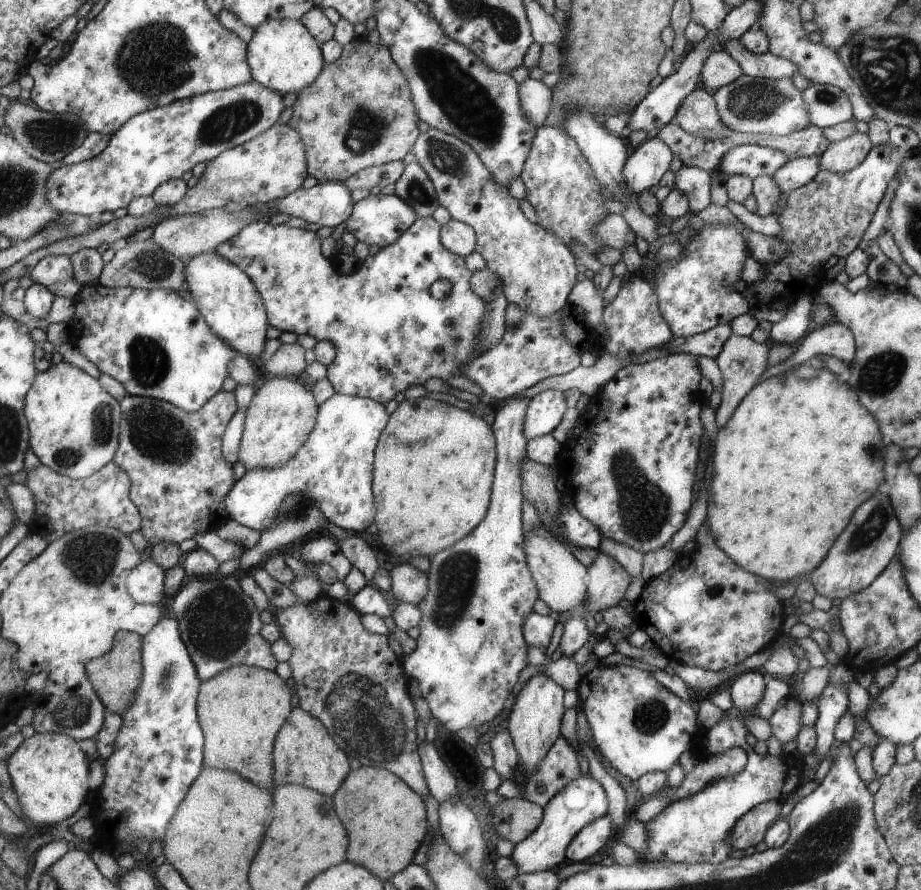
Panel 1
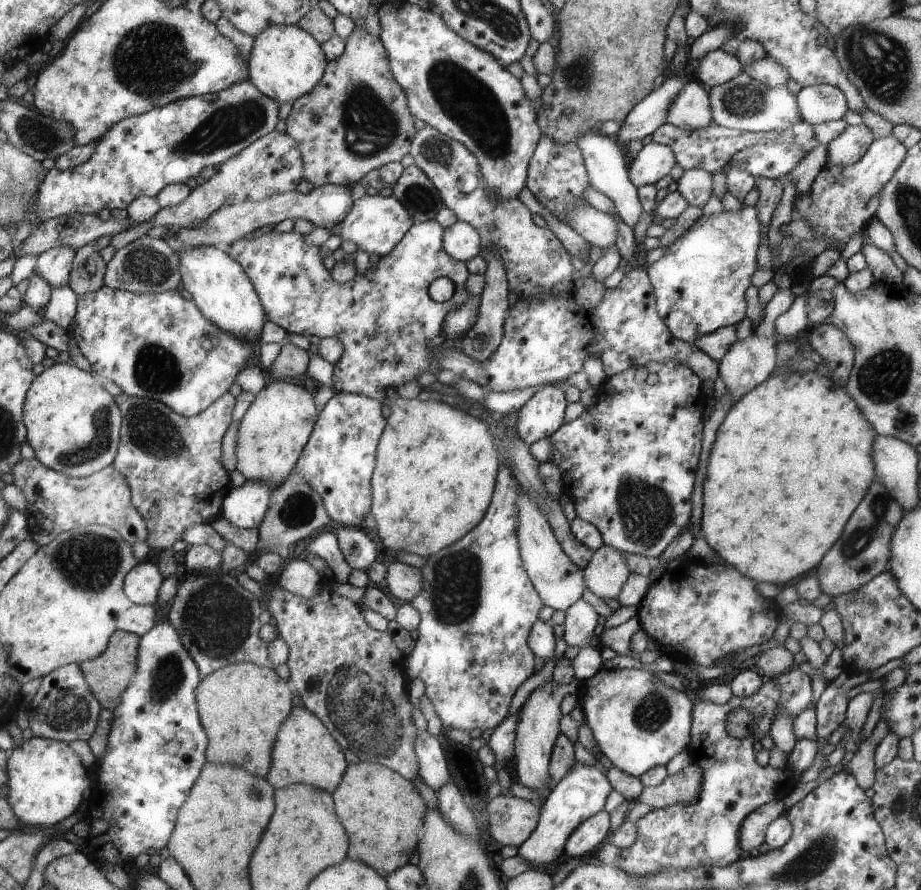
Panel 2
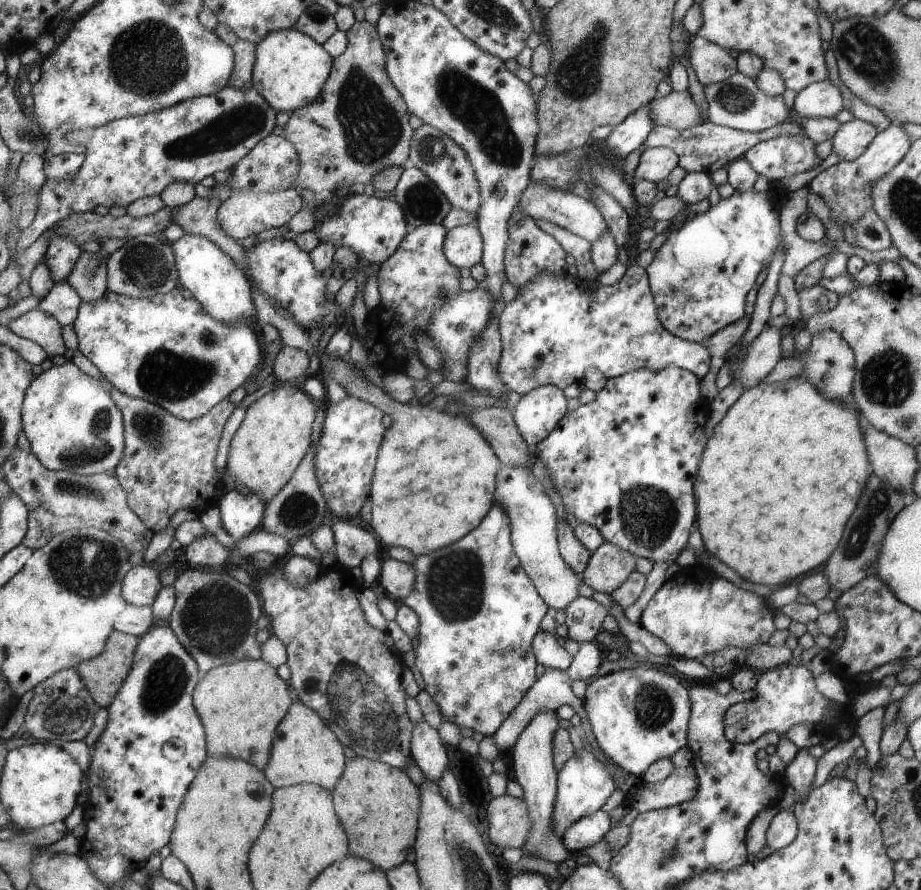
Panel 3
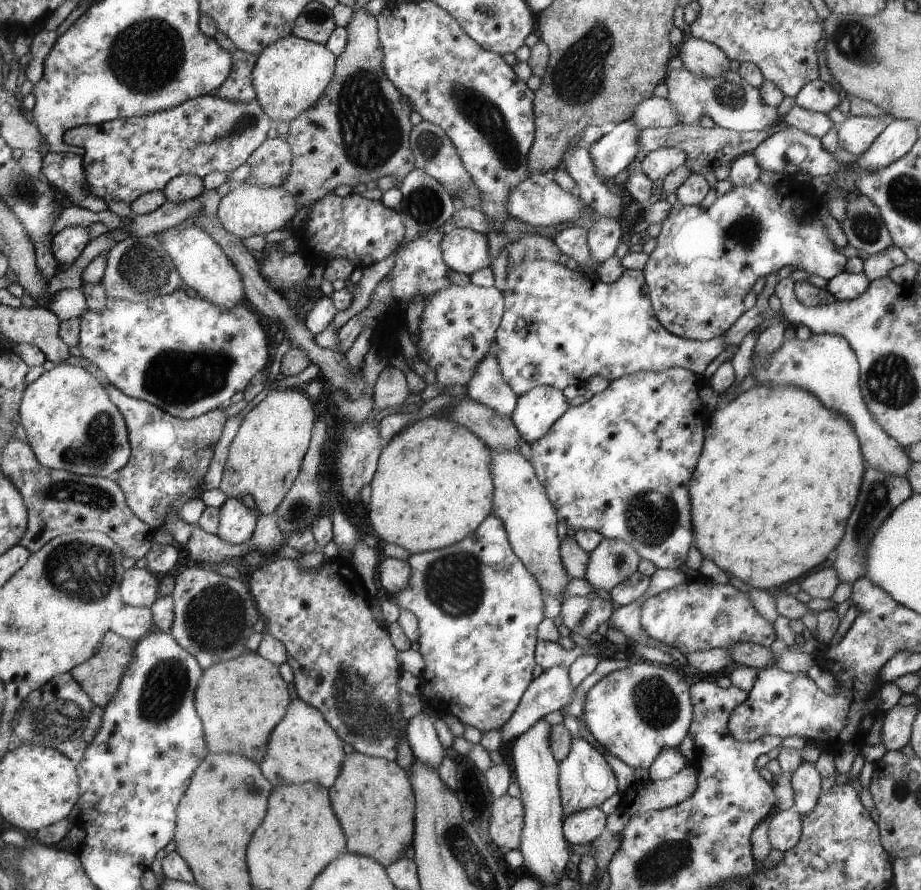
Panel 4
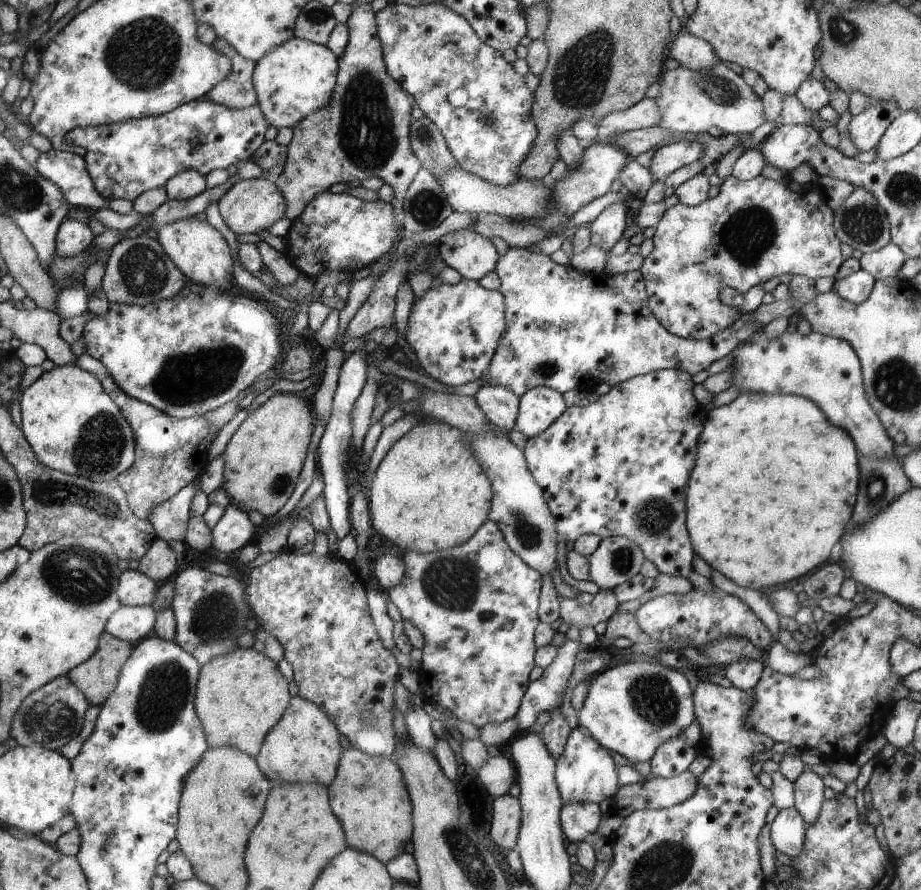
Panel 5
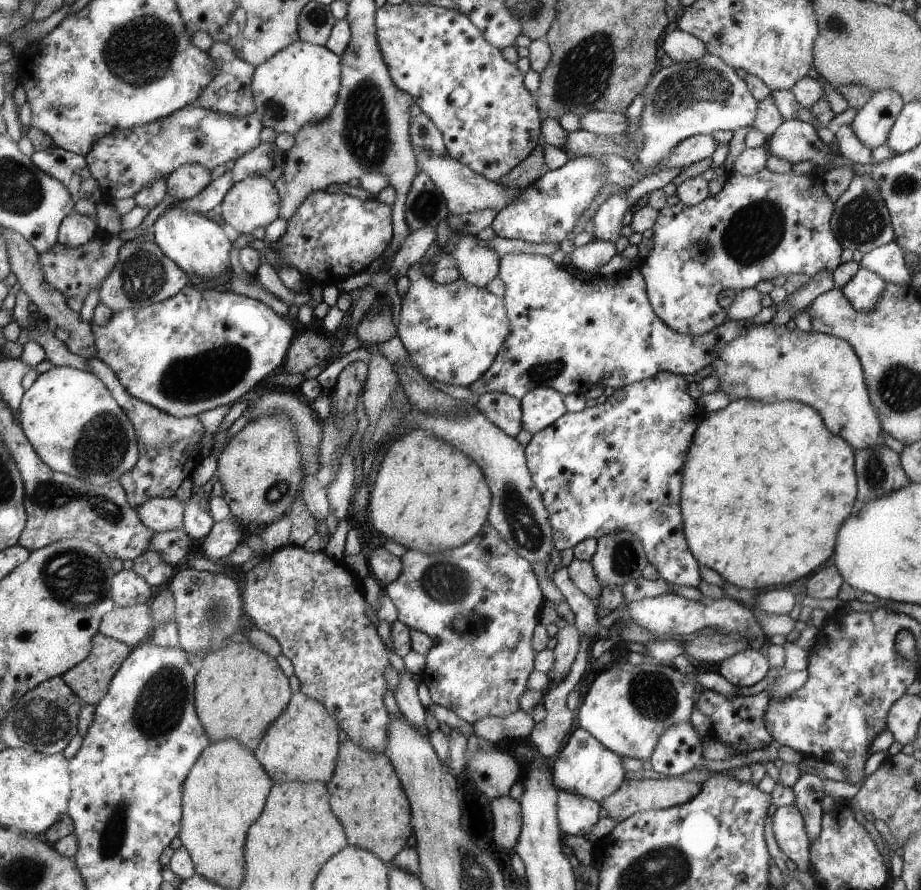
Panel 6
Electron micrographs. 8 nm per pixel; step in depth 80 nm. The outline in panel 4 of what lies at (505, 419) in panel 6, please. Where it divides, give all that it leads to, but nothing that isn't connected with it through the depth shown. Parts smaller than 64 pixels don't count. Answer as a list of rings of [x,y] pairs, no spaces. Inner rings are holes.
[[[492,347],[485,360],[477,366],[476,374],[467,382],[465,390],[470,400],[481,406],[487,406],[491,412],[503,418],[513,414],[519,398],[501,377],[494,352],[495,349]]]

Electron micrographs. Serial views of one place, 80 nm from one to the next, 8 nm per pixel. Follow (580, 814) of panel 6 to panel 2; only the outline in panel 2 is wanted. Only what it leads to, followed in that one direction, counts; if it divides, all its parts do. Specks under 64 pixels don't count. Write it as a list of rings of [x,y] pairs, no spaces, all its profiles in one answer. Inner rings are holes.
[[[602,809],[597,815],[589,816],[589,819],[565,840],[564,852],[571,858],[587,857],[587,854],[591,854],[606,840],[607,834],[610,834],[609,814]]]

